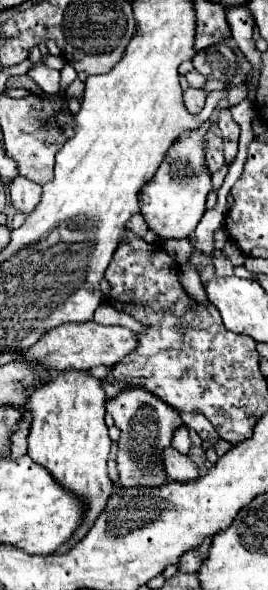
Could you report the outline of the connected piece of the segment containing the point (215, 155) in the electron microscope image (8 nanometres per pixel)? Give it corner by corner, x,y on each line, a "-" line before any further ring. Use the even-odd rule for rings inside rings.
207,134
207,142
209,142
209,146
207,146
207,164
209,164
211,172
217,172
225,162
225,158
223,158
223,140
217,138
215,134

